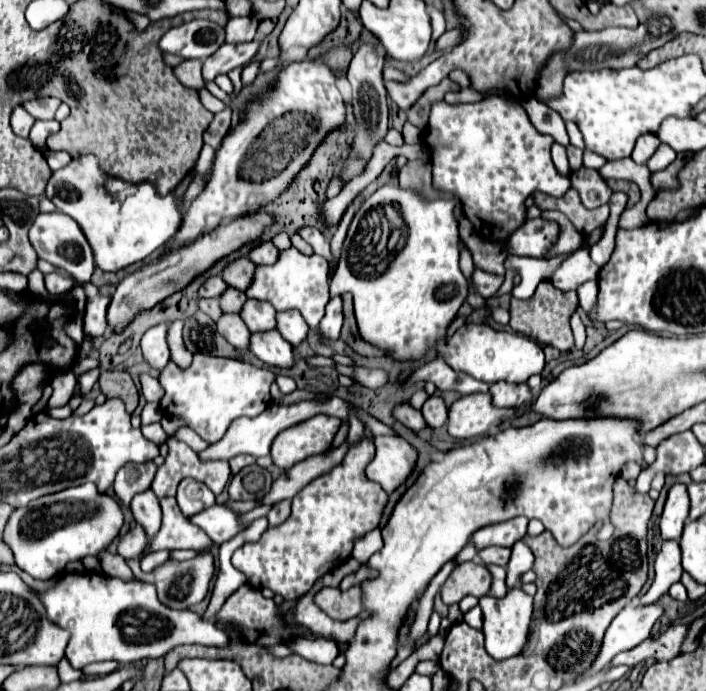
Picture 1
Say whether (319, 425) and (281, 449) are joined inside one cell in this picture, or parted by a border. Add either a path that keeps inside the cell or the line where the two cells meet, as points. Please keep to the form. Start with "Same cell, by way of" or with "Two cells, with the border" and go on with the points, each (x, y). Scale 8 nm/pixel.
Same cell, by way of (297, 436)

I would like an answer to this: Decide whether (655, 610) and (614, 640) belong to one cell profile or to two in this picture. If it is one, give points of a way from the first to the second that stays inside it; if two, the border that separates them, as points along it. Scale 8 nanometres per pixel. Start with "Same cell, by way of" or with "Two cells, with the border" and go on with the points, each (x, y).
Same cell, by way of (638, 626)

